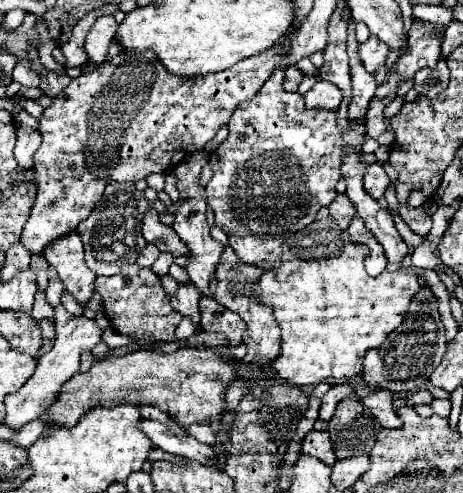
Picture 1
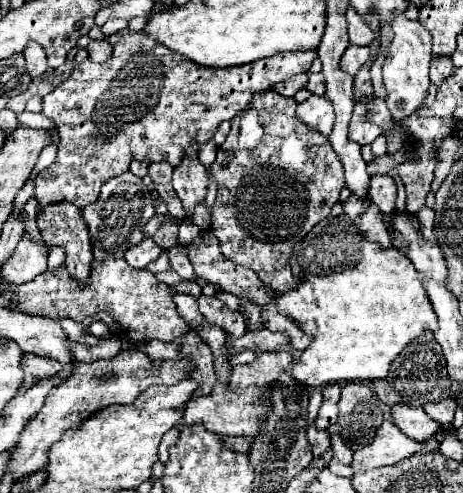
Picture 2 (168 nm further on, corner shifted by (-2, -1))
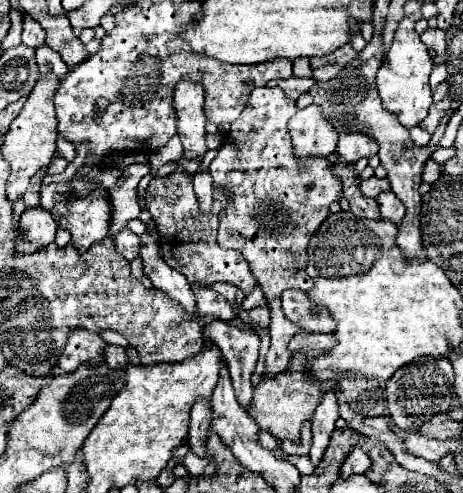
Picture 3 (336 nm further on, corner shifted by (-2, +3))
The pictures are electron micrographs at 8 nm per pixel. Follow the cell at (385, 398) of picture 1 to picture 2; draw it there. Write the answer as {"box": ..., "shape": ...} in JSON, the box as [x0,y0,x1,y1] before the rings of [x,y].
{"box":[391,405,439,441],"shape":[[[393,405],[391,407],[391,421],[403,433],[407,433],[407,437],[411,437],[415,441],[425,441],[439,429],[439,423],[433,421],[421,407]]]}

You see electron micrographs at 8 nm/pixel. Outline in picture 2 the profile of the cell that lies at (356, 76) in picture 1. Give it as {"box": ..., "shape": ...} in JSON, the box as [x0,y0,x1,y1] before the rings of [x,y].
{"box":[349,101,383,145],"shape":[[[357,101],[351,123],[349,123],[349,139],[359,145],[373,143],[375,137],[379,137],[383,133],[383,129],[379,129],[377,125],[371,125],[371,121],[367,121],[367,105],[369,105],[367,101]]]}

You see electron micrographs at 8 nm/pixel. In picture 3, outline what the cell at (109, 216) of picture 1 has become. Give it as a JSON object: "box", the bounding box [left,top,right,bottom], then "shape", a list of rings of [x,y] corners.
{"box":[109,175,141,235],"shape":[[[123,175],[123,179],[109,189],[111,205],[113,205],[113,217],[111,217],[111,231],[109,235],[119,233],[121,229],[127,227],[129,219],[139,217],[141,205],[137,197],[137,185],[141,177],[139,175]]]}

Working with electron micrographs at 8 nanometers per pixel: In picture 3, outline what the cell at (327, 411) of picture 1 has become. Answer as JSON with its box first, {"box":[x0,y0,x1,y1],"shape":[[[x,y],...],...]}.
{"box":[311,391,339,465],"shape":[[[327,391],[323,401],[319,403],[315,417],[311,421],[311,429],[313,429],[313,443],[311,443],[311,461],[313,465],[319,465],[319,461],[323,459],[323,453],[329,445],[331,433],[335,431],[335,421],[339,419],[339,405],[337,405],[337,397],[333,391]]]}

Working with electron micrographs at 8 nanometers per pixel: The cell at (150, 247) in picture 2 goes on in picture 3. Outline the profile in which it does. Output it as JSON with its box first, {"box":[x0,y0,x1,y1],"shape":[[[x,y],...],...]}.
{"box":[113,229,141,261],"shape":[[[123,229],[117,235],[113,235],[113,243],[115,243],[117,253],[121,253],[127,261],[133,261],[139,255],[139,251],[141,251],[139,237],[133,231],[129,231],[129,229]]]}

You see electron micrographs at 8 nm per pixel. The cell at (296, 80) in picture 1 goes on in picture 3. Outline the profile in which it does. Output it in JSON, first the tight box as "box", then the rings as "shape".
{"box":[267,75,315,99],"shape":[[[291,75],[291,77],[287,77],[287,79],[269,81],[267,85],[269,85],[269,87],[281,87],[287,97],[297,99],[299,95],[307,93],[307,91],[315,85],[315,81],[313,81],[313,79],[299,79],[299,77],[293,77],[293,75]]]}

